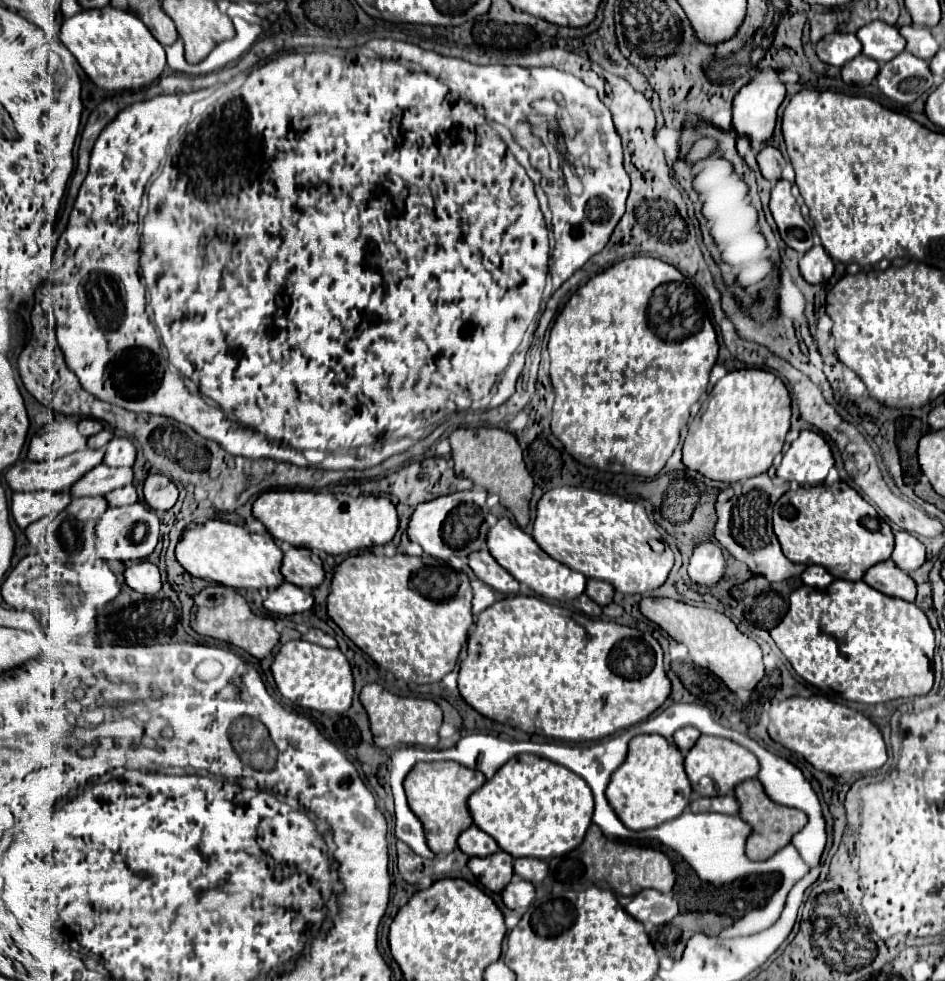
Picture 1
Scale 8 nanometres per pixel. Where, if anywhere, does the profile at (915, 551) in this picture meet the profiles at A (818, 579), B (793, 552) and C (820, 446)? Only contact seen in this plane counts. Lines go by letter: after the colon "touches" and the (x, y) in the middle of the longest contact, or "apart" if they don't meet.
A: apart
B: touches (893, 535)
C: apart

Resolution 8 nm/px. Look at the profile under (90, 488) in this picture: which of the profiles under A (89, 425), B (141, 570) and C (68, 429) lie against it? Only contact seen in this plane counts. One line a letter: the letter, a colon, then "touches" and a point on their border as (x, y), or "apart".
A: apart
B: apart
C: apart

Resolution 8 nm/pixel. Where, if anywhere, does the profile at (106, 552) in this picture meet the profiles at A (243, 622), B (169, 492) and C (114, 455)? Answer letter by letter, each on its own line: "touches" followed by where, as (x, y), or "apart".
A: apart
B: touches (152, 509)
C: apart

